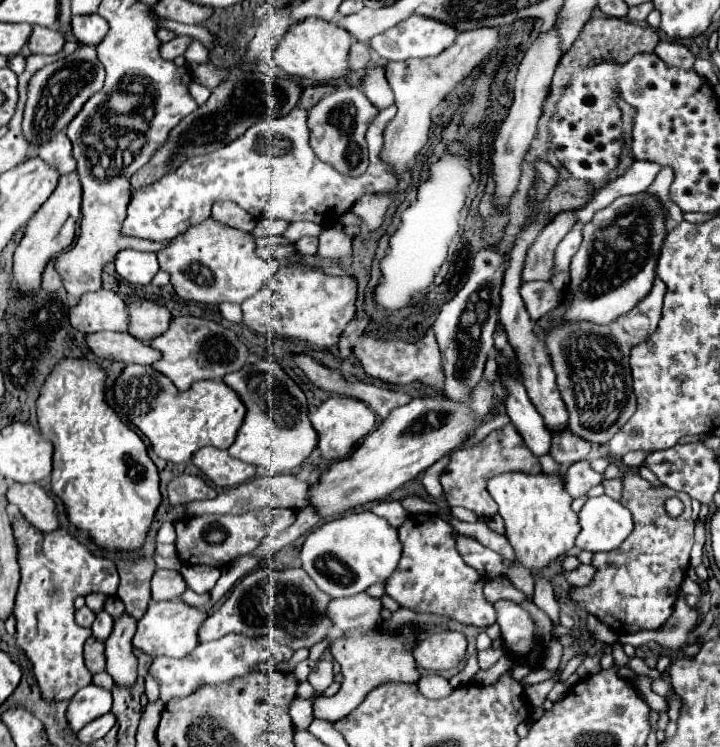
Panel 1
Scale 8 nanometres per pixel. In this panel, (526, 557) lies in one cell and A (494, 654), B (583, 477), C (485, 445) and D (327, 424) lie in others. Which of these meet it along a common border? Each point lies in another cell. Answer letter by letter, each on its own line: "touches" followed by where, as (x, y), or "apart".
A: apart
B: touches (568, 491)
C: touches (501, 473)
D: apart

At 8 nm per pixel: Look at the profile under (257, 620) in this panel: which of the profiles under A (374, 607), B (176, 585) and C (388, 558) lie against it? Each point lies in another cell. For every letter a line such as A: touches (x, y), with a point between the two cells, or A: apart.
A: touches (325, 612)
B: apart
C: touches (314, 582)

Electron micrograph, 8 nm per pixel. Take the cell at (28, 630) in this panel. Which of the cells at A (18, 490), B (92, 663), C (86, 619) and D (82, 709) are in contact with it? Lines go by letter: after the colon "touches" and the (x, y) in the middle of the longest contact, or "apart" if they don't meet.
A: touches (34, 525)
B: touches (83, 655)
C: touches (77, 623)
D: touches (78, 690)

